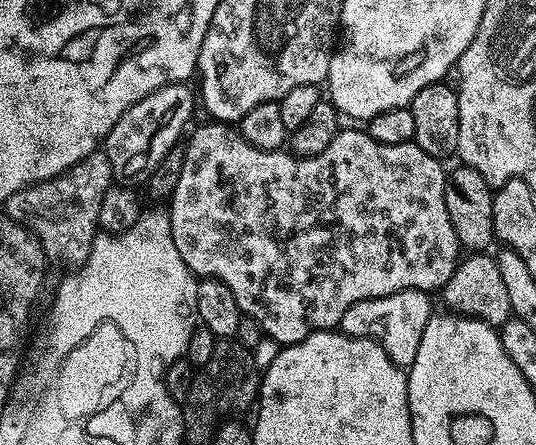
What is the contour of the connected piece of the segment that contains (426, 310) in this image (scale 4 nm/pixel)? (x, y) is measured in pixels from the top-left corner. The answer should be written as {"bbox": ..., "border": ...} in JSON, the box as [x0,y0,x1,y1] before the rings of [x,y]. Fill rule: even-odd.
{"bbox":[338,290,433,368],"border":[[[402,290],[389,296],[355,302],[341,316],[338,329],[350,338],[372,338],[374,342],[399,366],[410,368],[417,360],[417,347],[421,344],[421,332],[433,317],[432,295],[425,290]]]}

